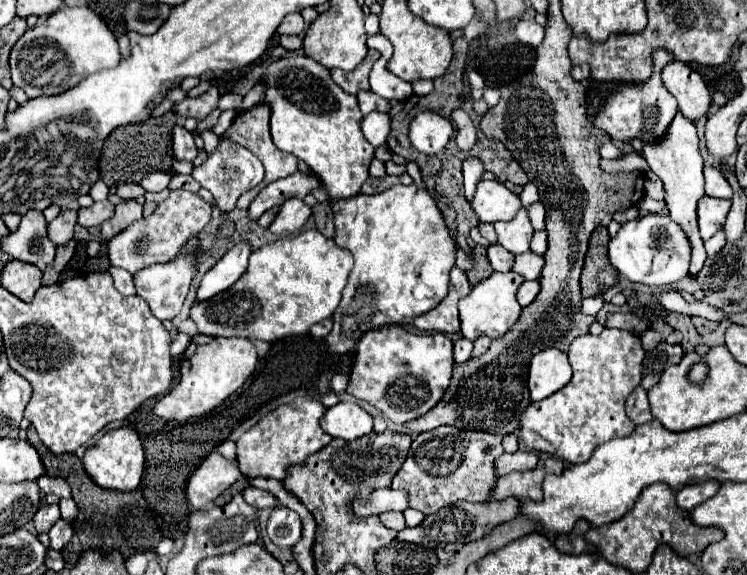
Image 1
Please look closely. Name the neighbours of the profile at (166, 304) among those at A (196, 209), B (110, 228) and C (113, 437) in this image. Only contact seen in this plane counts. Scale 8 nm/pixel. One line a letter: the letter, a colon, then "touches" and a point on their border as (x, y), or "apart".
A: touches (156, 263)
B: apart
C: apart

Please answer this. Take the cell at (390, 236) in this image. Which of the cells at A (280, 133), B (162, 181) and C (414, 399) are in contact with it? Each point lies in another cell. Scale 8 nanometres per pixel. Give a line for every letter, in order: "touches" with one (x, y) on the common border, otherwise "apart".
A: touches (345, 199)
B: apart
C: touches (372, 329)

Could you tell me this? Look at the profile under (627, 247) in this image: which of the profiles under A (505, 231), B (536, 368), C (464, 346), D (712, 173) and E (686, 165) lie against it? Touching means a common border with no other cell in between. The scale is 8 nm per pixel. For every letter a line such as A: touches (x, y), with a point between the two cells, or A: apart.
A: apart
B: apart
C: apart
D: apart
E: touches (686, 238)

